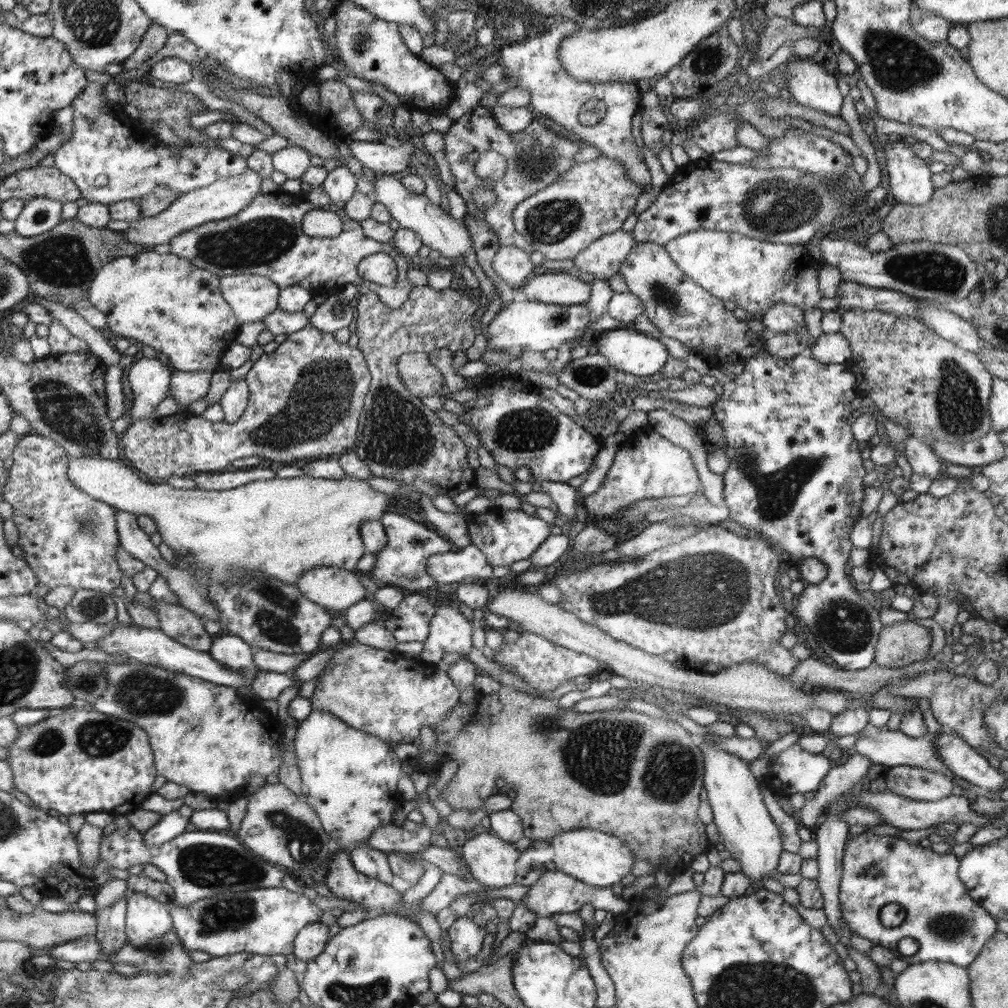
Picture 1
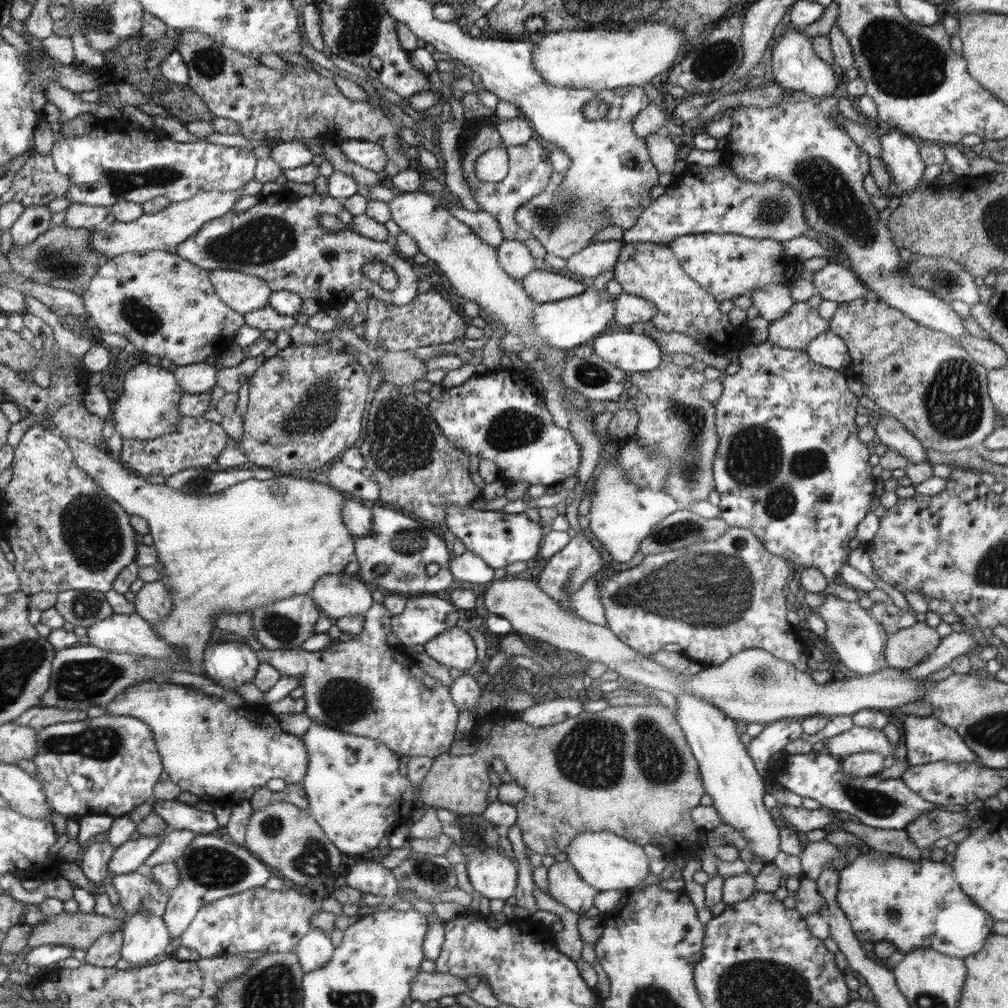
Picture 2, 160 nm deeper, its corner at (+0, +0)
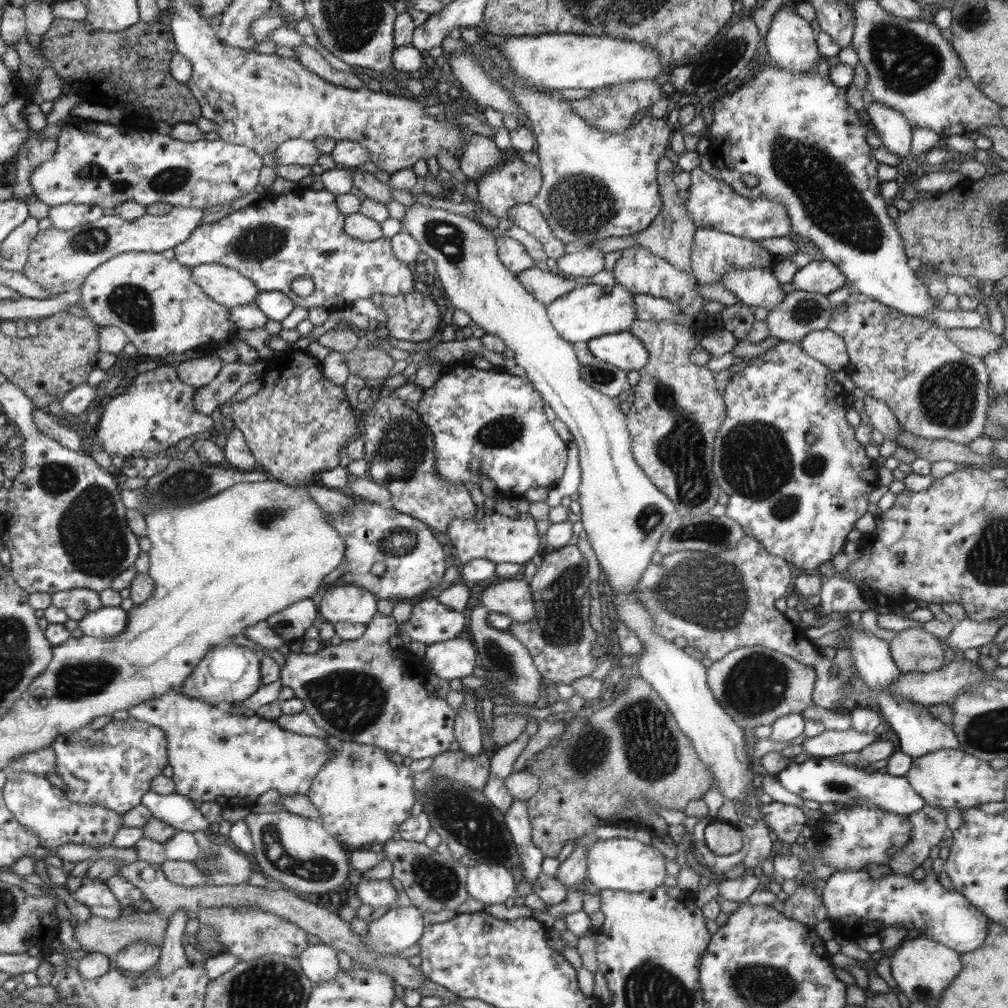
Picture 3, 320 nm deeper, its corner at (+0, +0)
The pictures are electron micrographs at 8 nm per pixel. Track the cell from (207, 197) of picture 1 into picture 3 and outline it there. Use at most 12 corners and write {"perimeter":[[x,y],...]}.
{"perimeter":[[204,209],[134,220],[104,215],[40,230],[21,272],[52,294],[76,291],[130,251],[163,253]]}

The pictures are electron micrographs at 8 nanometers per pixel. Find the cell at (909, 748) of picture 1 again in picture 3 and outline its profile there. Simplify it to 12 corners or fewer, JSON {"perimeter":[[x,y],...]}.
{"perimeter":[[825,730],[802,742],[812,757],[860,752],[885,732]]}

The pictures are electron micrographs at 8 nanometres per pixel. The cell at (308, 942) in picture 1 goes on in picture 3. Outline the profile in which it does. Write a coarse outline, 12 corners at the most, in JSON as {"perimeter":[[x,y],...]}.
{"perimeter":[[321,941],[299,963],[313,986],[334,980],[337,950]]}

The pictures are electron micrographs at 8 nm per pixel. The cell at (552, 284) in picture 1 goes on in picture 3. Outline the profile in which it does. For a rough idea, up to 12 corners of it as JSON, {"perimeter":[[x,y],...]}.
{"perimeter":[[532,267],[519,280],[545,305],[574,290],[561,273]]}

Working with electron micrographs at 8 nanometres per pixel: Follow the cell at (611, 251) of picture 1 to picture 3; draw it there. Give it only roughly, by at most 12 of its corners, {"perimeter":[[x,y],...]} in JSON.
{"perimeter":[[587,248],[557,259],[555,270],[572,277],[605,269],[600,249]]}

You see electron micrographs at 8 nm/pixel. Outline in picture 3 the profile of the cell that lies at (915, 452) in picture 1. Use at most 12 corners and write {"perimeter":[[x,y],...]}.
{"perimeter":[[863,398],[865,421],[895,441],[902,426],[885,402]]}

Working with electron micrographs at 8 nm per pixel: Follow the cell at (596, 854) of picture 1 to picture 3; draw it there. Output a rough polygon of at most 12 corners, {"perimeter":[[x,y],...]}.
{"perimeter":[[615,837],[588,847],[587,877],[601,889],[664,885],[652,845]]}

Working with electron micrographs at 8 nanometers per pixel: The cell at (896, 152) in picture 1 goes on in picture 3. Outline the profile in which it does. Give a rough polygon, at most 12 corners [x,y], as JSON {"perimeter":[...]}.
{"perimeter":[[878,101],[865,111],[882,146],[901,161],[912,155],[913,129]]}

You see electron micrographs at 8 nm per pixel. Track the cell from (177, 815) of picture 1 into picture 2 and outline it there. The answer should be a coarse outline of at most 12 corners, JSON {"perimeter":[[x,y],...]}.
{"perimeter":[[165,834],[139,836],[114,849],[107,862],[112,874],[143,866]]}

